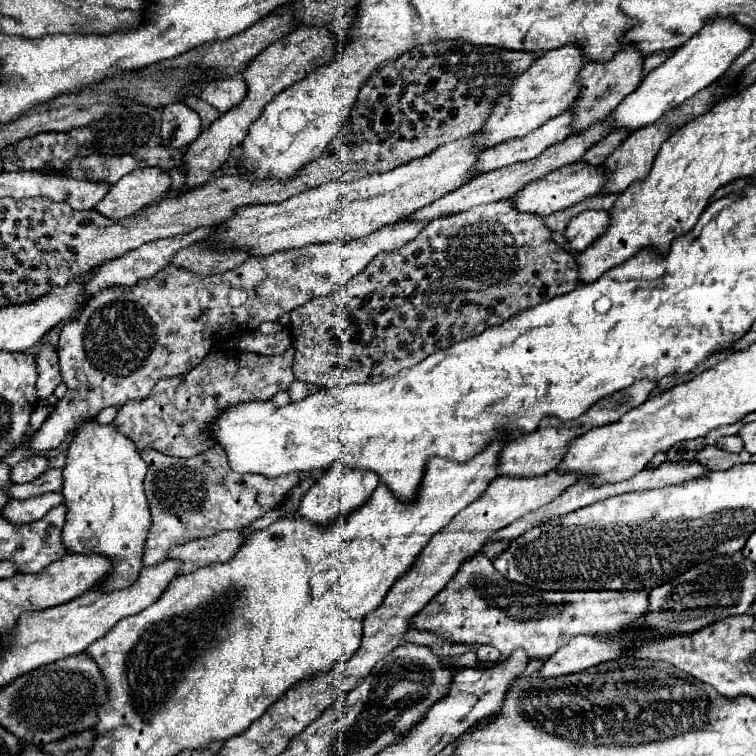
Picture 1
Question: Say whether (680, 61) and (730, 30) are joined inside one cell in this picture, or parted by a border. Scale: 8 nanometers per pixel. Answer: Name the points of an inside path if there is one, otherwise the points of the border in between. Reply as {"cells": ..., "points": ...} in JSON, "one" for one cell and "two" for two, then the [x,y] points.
{"cells":"one","points":[[683,54]]}

